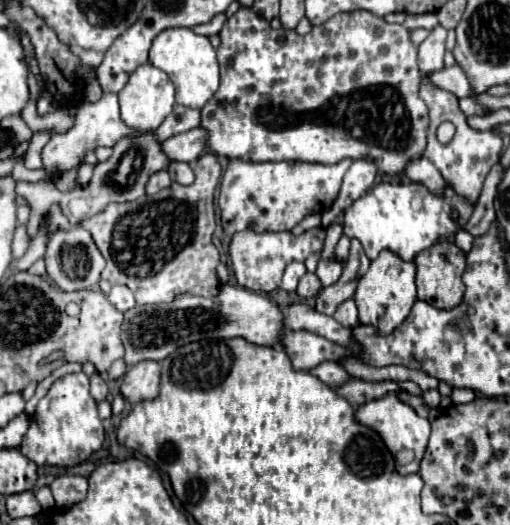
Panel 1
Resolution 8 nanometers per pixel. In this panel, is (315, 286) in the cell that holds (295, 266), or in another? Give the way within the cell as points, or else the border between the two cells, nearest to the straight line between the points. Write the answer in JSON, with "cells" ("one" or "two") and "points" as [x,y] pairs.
{"cells":"two","points":[[296,292],[298,281],[307,272]]}

